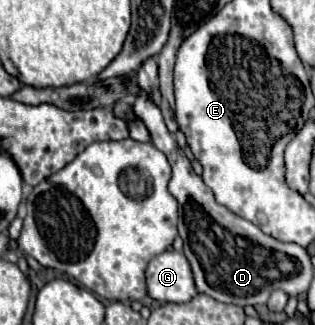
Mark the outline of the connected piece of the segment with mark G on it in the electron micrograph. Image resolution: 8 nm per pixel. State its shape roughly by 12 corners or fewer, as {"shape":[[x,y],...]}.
{"shape":[[175,250],[145,270],[157,302],[189,302],[197,294],[187,258]]}

